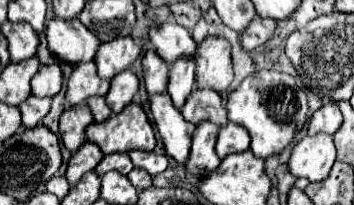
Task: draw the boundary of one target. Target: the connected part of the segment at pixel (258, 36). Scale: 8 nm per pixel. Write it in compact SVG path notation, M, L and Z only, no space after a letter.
M257 16L257 18L247 26L247 30L241 34L241 48L243 48L243 50L255 50L257 46L263 46L263 44L273 36L275 26L277 26L275 20Z

